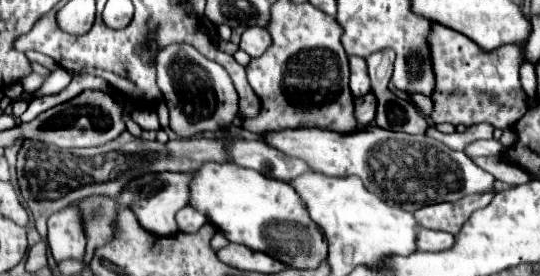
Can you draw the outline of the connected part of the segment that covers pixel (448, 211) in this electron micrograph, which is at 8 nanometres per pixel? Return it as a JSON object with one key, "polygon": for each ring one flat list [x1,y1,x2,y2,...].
{"polygon":[[487,193,487,195,467,195,465,199,459,199,457,203,427,205,415,211,415,219,425,229,437,229,437,231,447,231,457,235,461,227,465,225,465,221,471,217,471,213,487,207,491,199,493,195]]}

